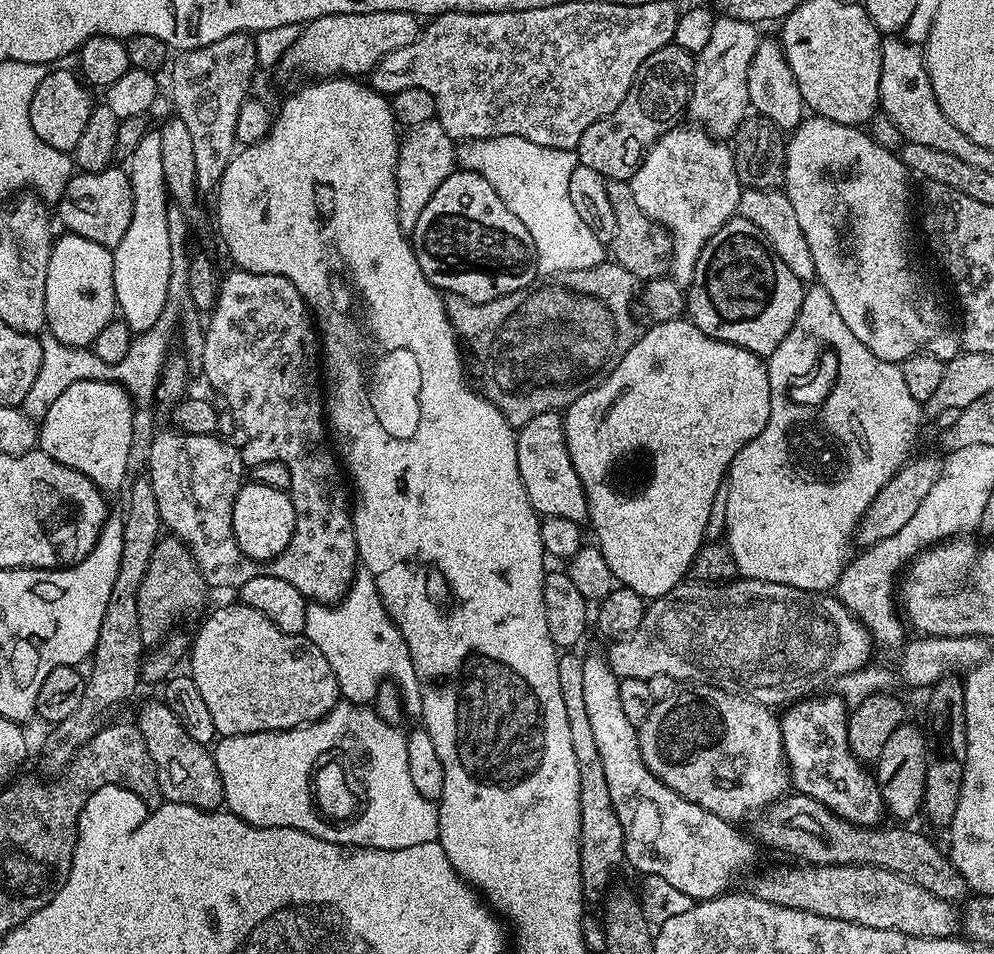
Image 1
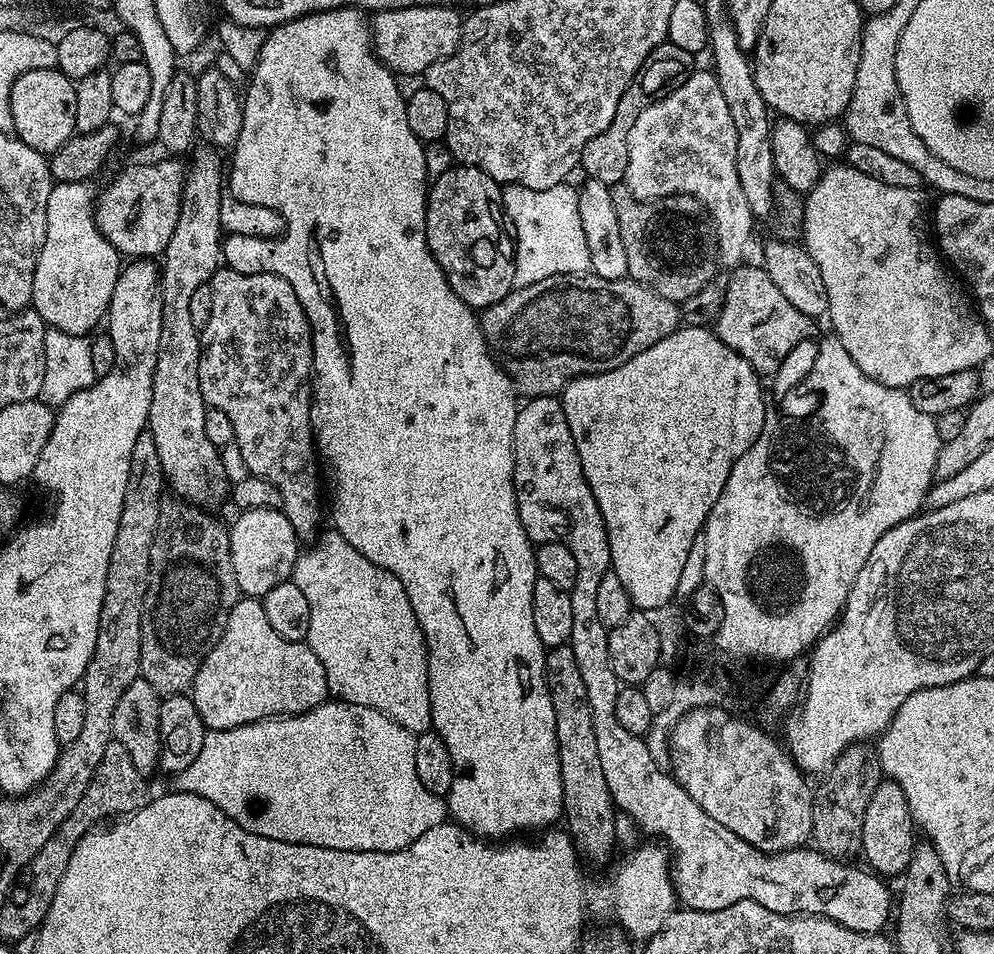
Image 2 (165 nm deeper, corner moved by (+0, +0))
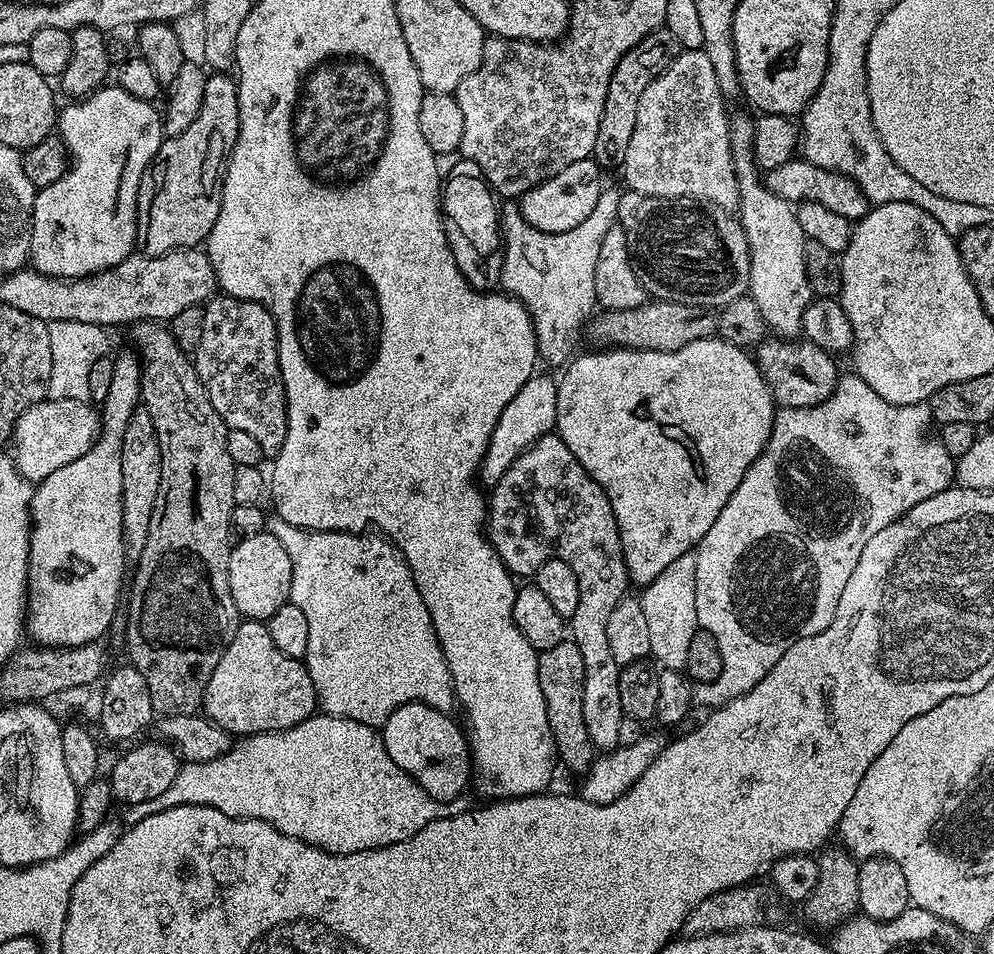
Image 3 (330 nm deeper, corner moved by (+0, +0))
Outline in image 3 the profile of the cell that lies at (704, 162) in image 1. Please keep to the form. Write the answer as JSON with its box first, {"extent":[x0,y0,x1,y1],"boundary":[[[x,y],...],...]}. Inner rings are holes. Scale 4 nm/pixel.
{"extent":[622,50,740,209],"boundary":[[[703,50],[681,51],[676,61],[661,76],[654,78],[650,82],[650,86],[646,86],[646,90],[642,90],[642,98],[638,102],[638,118],[634,122],[634,134],[630,138],[630,147],[626,150],[626,158],[622,165],[624,180],[628,183],[627,187],[633,192],[647,196],[661,196],[662,198],[686,198],[690,196],[694,200],[703,200],[718,208],[735,209],[740,202],[740,191],[734,174],[734,162],[730,150],[730,130],[728,129],[730,111],[728,112],[728,108],[724,104],[727,104],[726,97],[718,86],[718,78],[714,76],[714,66],[710,66],[710,58],[706,58]]]}

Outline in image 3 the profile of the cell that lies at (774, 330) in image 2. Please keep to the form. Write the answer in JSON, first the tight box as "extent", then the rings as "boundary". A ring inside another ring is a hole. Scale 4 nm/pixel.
{"extent":[754,338,842,408],"boundary":[[[765,338],[756,345],[754,359],[780,408],[813,408],[826,402],[842,375],[841,369],[836,369],[837,357],[833,353],[803,338]]]}

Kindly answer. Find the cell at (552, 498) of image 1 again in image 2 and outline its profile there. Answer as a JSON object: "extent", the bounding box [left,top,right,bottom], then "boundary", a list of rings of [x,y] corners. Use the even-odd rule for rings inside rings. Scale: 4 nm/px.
{"extent":[512,396,894,933],"boundary":[[[533,396],[525,399],[519,405],[516,413],[516,421],[514,422],[514,470],[512,471],[512,485],[516,491],[516,505],[518,506],[518,518],[522,522],[522,526],[526,530],[529,540],[533,545],[545,544],[546,542],[562,542],[562,546],[570,546],[570,551],[574,554],[574,559],[578,561],[578,582],[574,582],[572,591],[568,593],[570,598],[570,610],[574,613],[574,622],[570,626],[570,641],[574,650],[574,658],[578,661],[578,670],[582,674],[582,683],[586,685],[586,698],[590,698],[590,714],[594,718],[594,738],[598,741],[598,755],[602,758],[602,771],[606,773],[606,786],[610,786],[610,794],[612,795],[612,803],[616,805],[621,813],[624,812],[645,832],[645,837],[655,838],[662,842],[663,847],[667,848],[670,853],[670,867],[672,870],[672,885],[676,891],[676,899],[684,908],[693,908],[694,910],[726,910],[726,906],[734,906],[734,902],[742,902],[749,900],[750,902],[758,902],[762,906],[766,906],[766,910],[774,910],[774,914],[786,914],[787,916],[821,916],[827,920],[838,922],[842,926],[846,926],[846,930],[854,930],[855,932],[875,932],[879,933],[880,928],[889,920],[894,912],[894,892],[887,888],[885,881],[877,876],[875,872],[867,867],[855,868],[852,862],[845,862],[840,858],[824,856],[817,852],[815,847],[805,846],[795,848],[794,850],[786,850],[785,852],[763,852],[754,846],[750,846],[750,842],[746,842],[742,838],[738,838],[738,834],[734,834],[734,830],[726,830],[726,826],[722,826],[722,822],[714,822],[714,818],[710,818],[710,814],[706,814],[706,810],[702,810],[702,806],[698,806],[698,802],[694,802],[694,798],[690,798],[690,794],[686,794],[686,790],[676,777],[669,774],[658,762],[654,762],[654,758],[648,749],[648,741],[643,736],[635,736],[630,734],[630,730],[625,730],[622,727],[622,722],[618,722],[618,694],[622,687],[619,678],[614,674],[614,666],[610,658],[610,646],[608,645],[608,633],[610,629],[604,625],[602,618],[598,618],[598,586],[602,583],[602,578],[606,578],[606,574],[612,567],[612,559],[610,558],[610,542],[606,534],[606,522],[602,522],[602,510],[598,510],[598,502],[594,498],[594,494],[590,490],[590,486],[586,482],[586,474],[582,474],[582,462],[578,458],[578,446],[574,446],[574,434],[570,434],[570,426],[566,422],[566,414],[564,413],[563,403],[556,396]]]}

